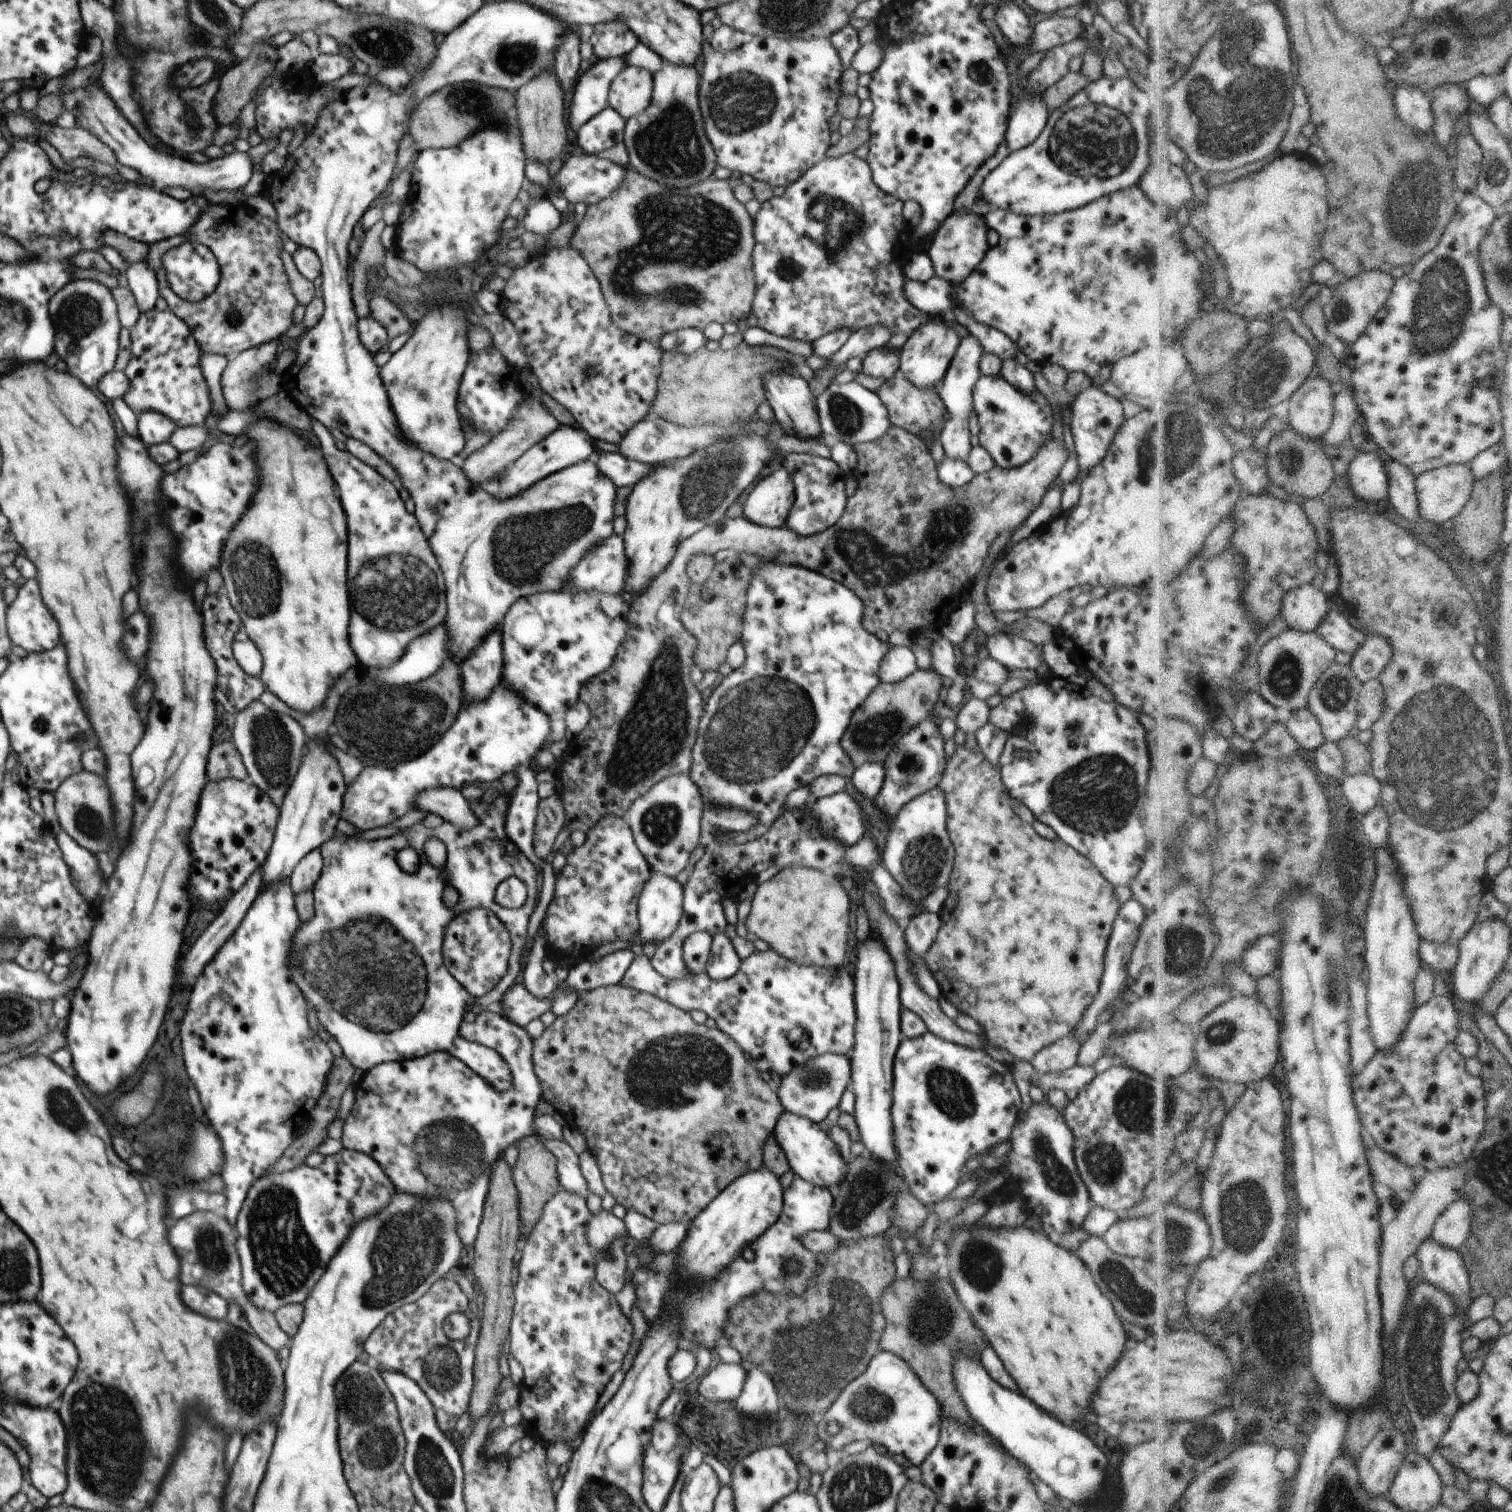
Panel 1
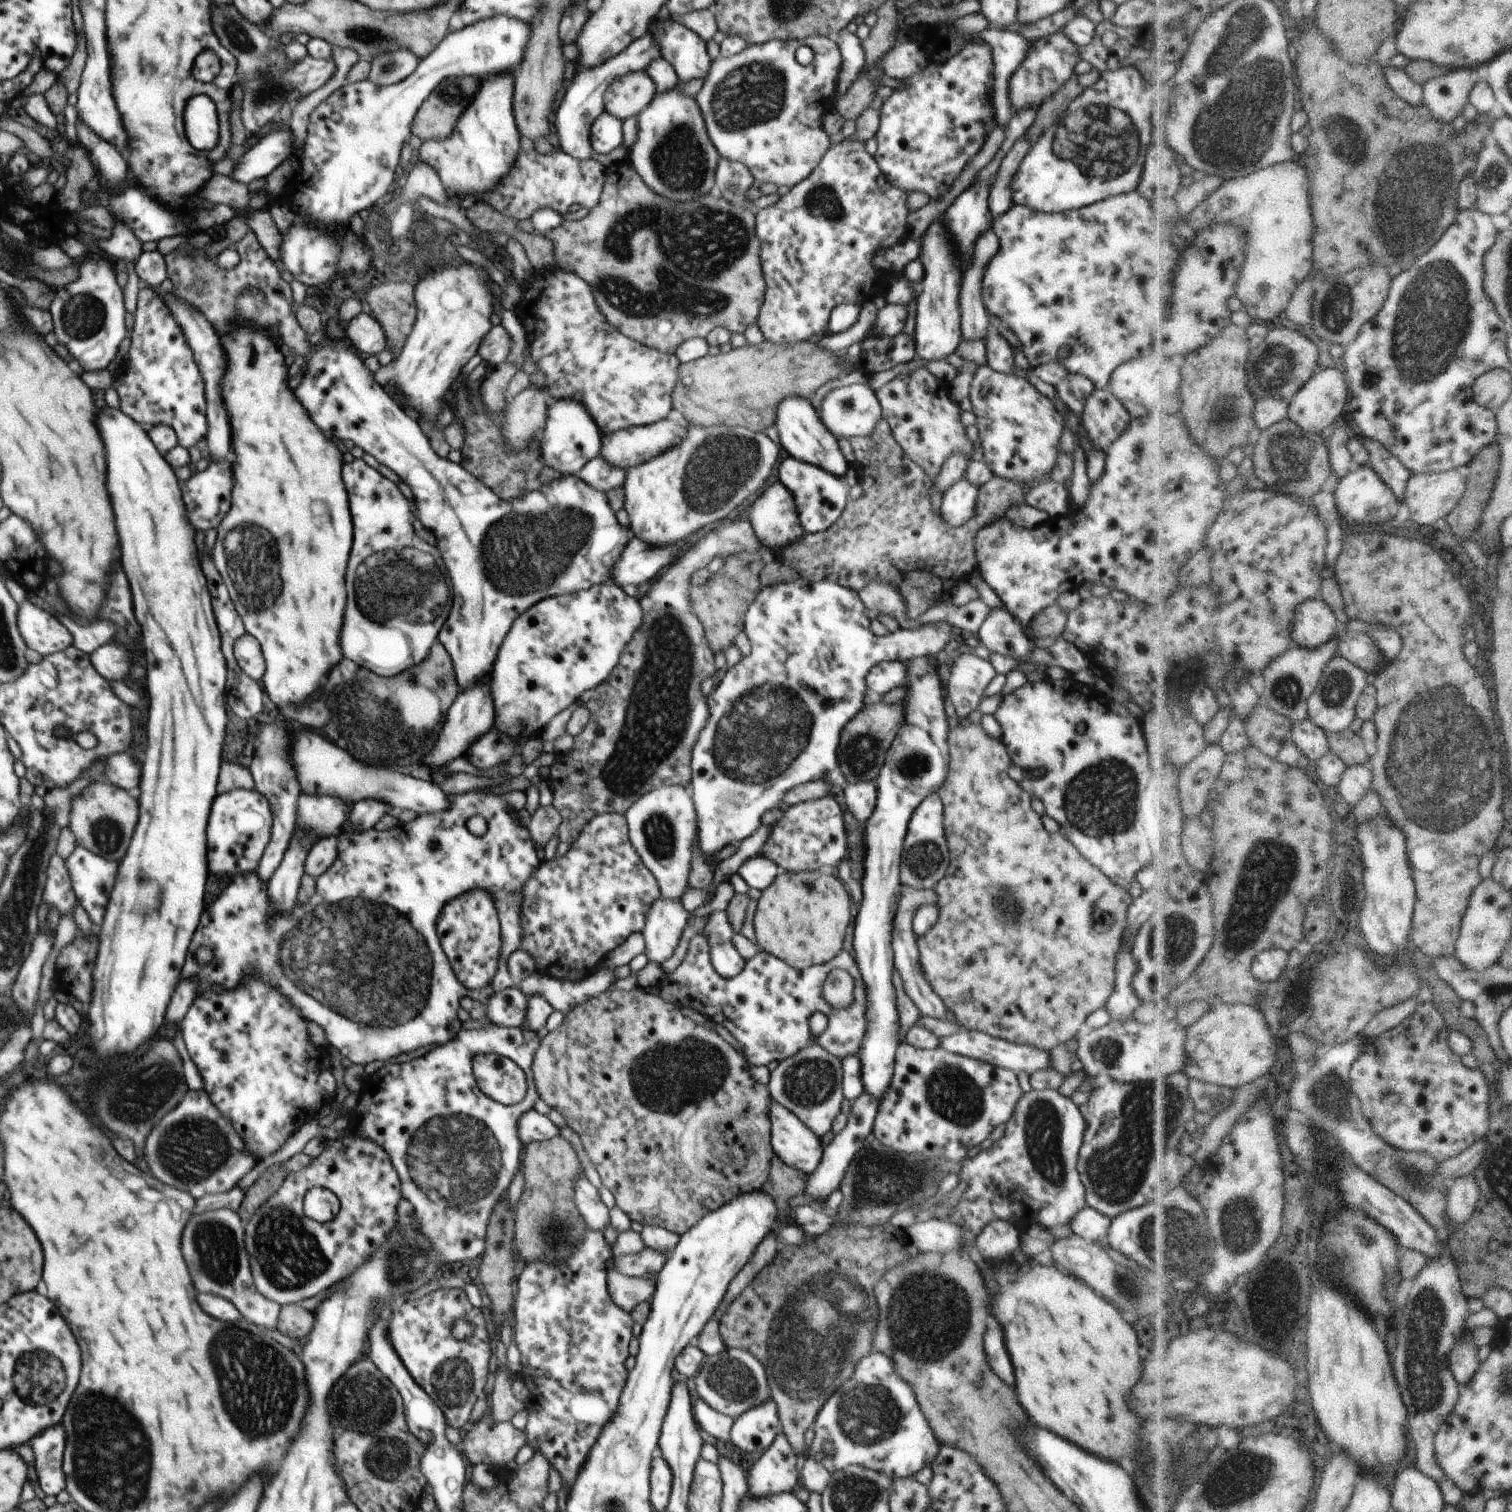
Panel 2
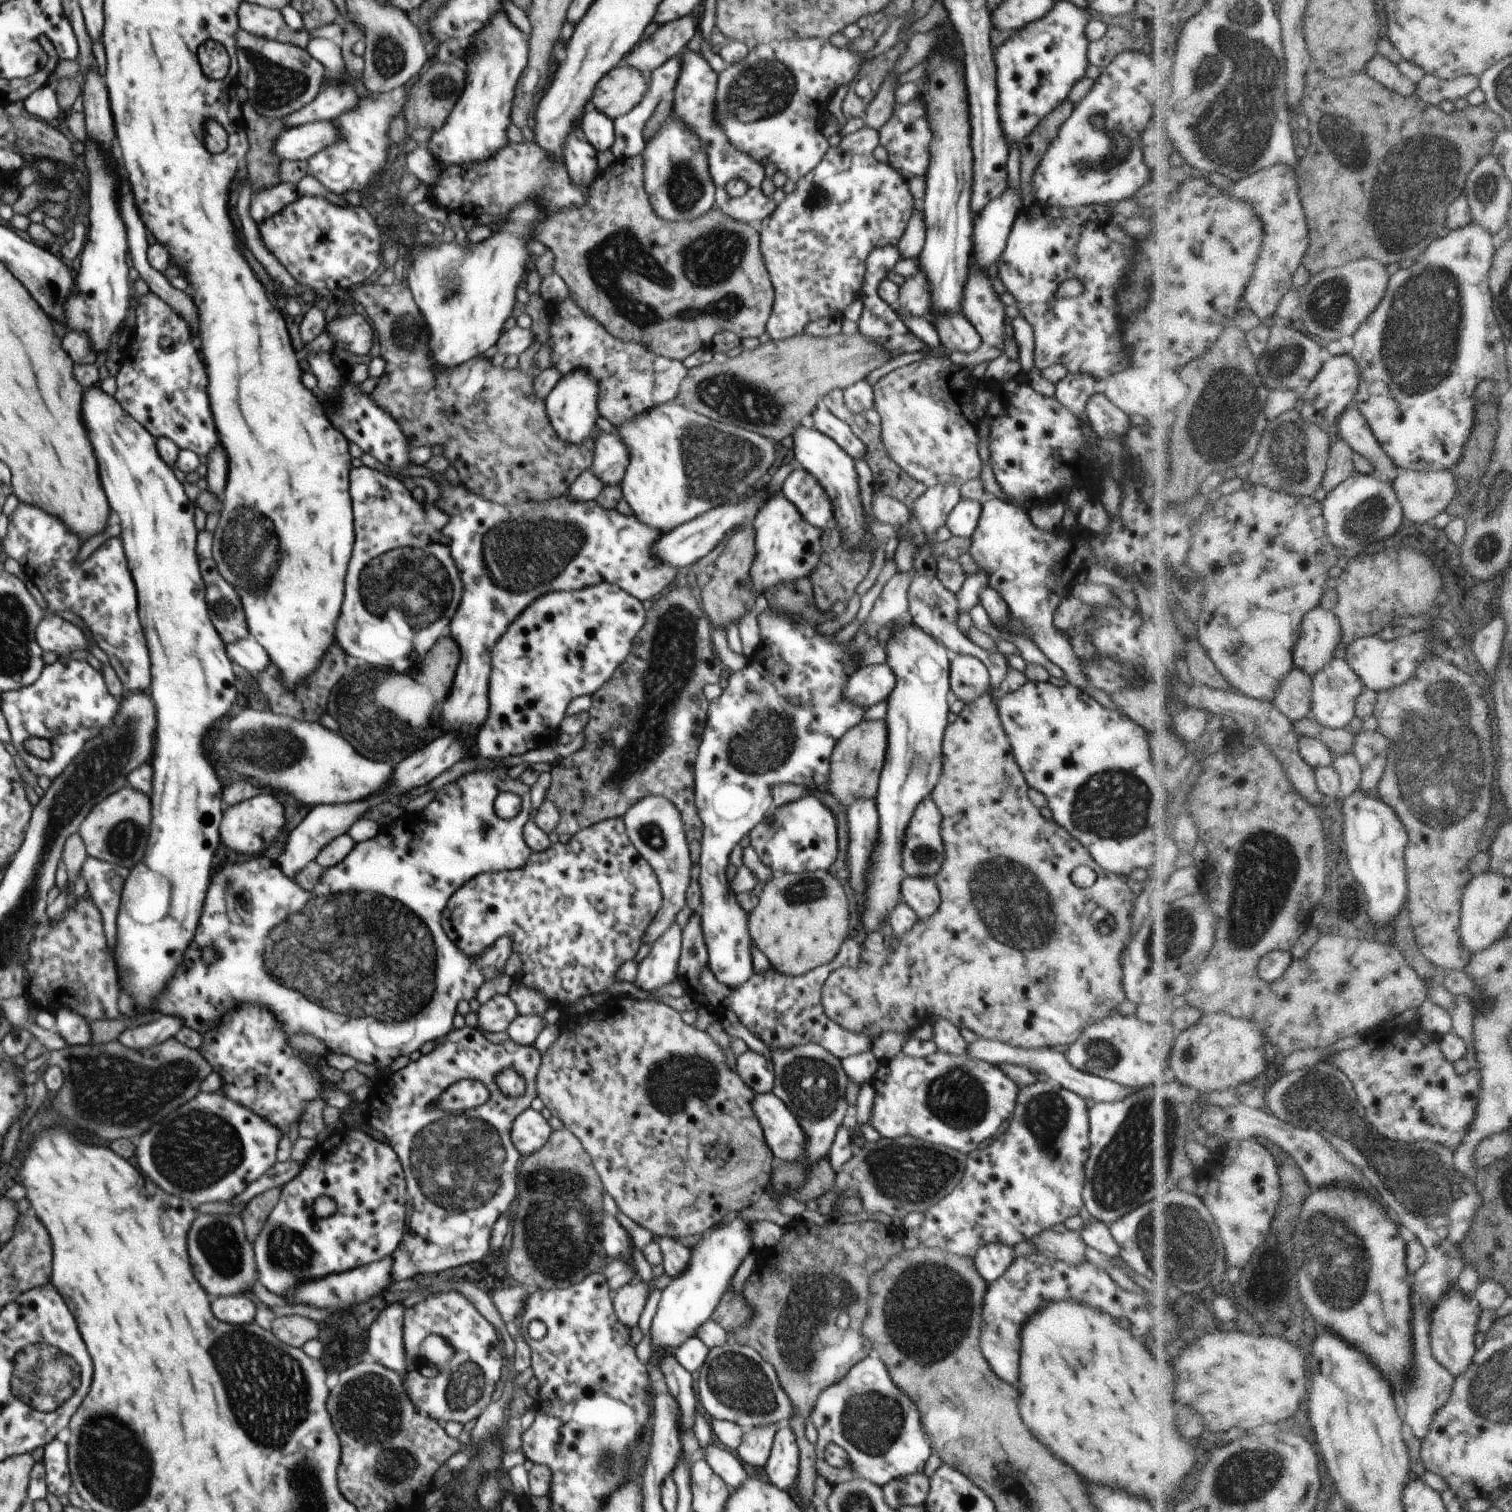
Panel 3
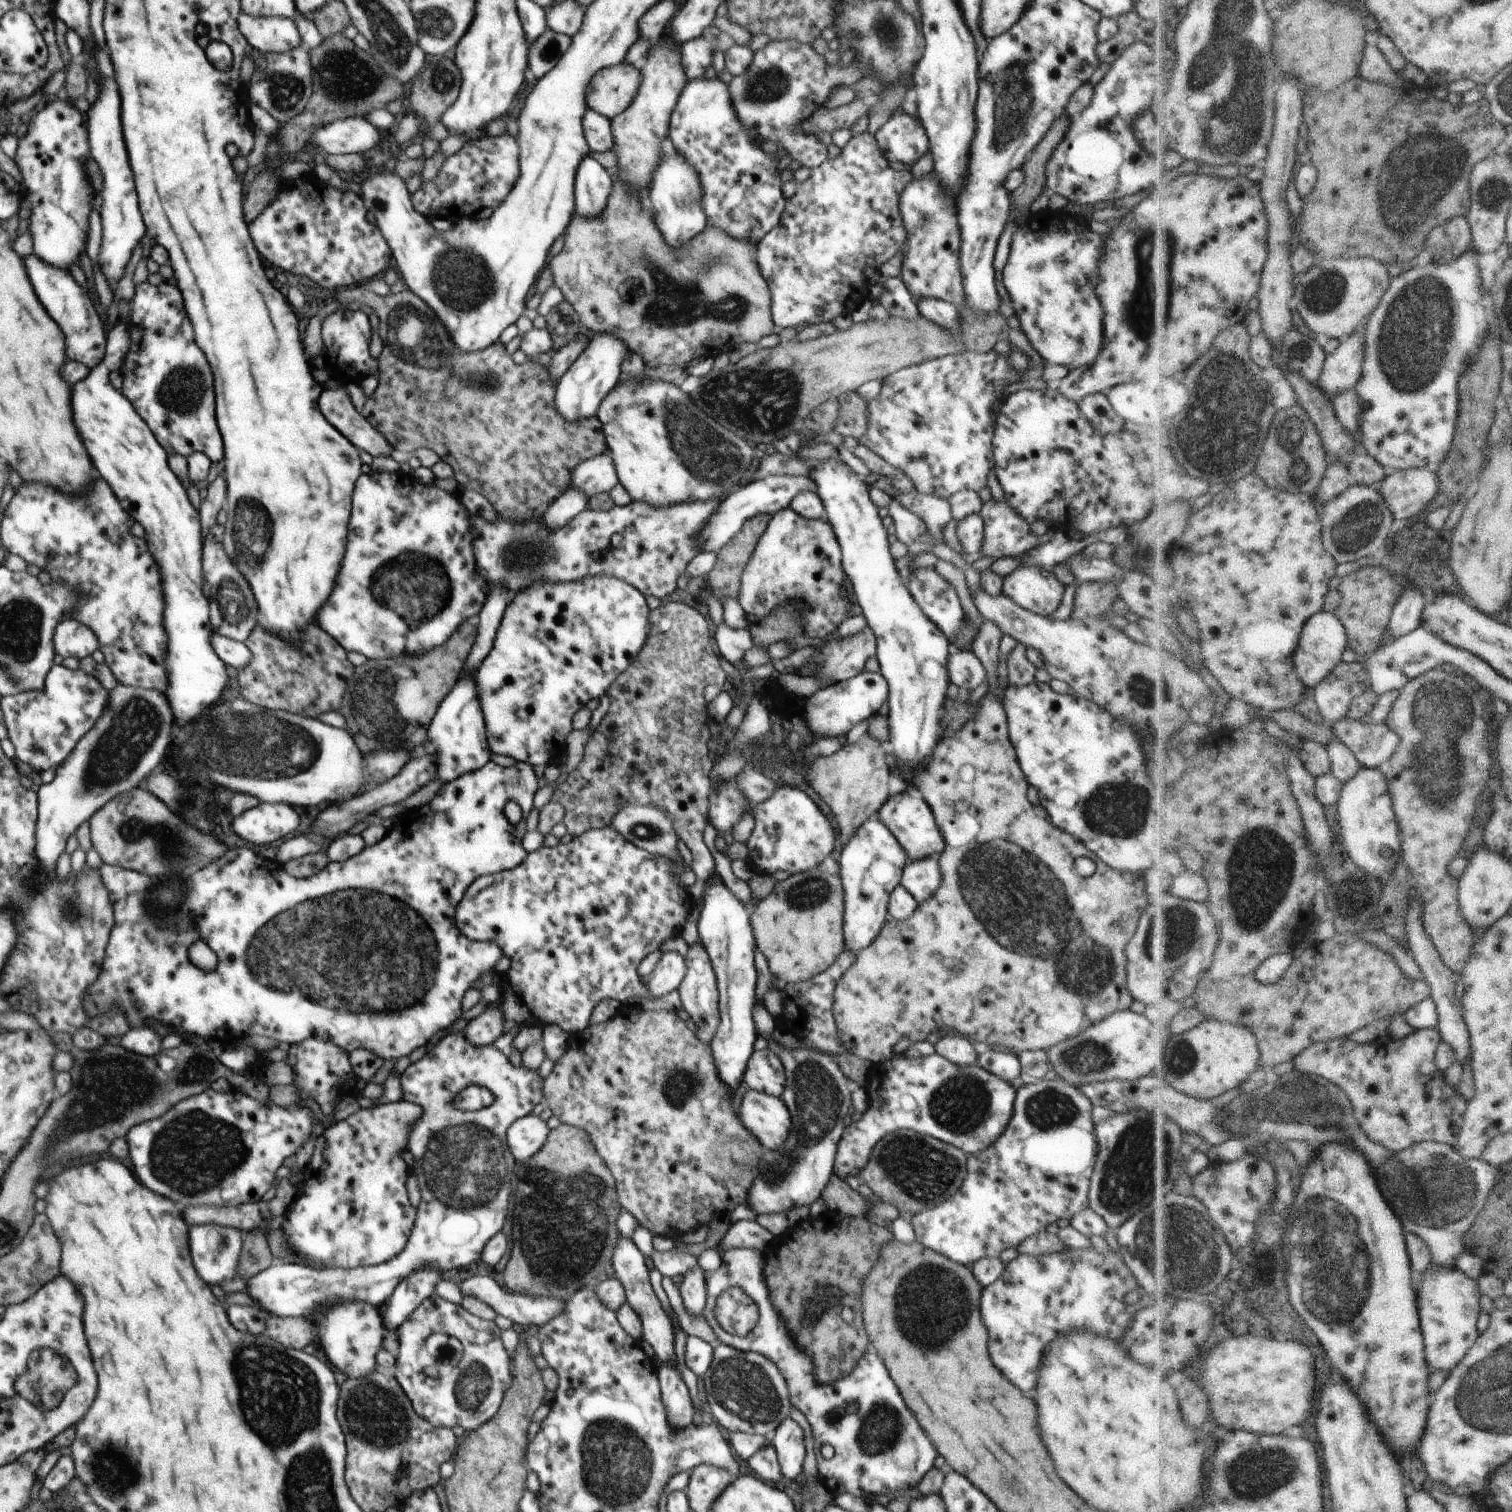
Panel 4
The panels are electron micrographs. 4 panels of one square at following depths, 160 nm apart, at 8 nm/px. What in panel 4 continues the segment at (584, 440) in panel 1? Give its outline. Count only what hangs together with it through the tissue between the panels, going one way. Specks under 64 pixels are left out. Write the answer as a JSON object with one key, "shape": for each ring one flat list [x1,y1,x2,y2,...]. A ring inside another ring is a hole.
{"shape":[[609,332,591,333,591,338,582,354,559,378,555,392,558,412,569,421,594,417,602,399,619,382,621,366,630,352,627,344]]}

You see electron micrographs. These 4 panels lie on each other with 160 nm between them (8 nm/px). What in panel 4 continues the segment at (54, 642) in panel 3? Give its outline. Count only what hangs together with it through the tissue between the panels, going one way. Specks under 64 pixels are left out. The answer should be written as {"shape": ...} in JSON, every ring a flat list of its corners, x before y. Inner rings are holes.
{"shape":[[70,617,61,620,54,629,53,645,62,658,77,658,79,661,90,656,99,648,96,634,91,628]]}

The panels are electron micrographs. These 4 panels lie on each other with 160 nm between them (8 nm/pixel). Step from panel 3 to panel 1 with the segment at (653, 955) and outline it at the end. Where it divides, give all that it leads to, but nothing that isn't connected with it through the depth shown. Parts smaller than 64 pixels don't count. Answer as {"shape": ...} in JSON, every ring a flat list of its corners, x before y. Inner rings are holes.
{"shape":[[652,872,651,877,642,889,637,905,639,944,642,946,646,942,652,942,652,944,657,945,664,943,666,939,669,939,674,934,682,918,683,886,676,879]]}

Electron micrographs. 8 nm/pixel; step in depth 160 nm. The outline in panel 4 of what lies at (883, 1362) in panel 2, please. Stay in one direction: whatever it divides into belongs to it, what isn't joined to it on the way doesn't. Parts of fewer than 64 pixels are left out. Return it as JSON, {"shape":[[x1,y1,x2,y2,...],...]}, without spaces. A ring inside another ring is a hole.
{"shape":[[734,1247,721,1254,720,1268,705,1277,705,1321,713,1328,720,1342,736,1350,765,1356,778,1367,786,1379,790,1402,806,1416,812,1428,820,1481,835,1496,846,1492,858,1497,864,1492,878,1498,915,1487,934,1467,934,1459,939,1452,904,1404,875,1348,870,1347,857,1365,841,1379,830,1384,819,1383,815,1379,813,1358,795,1343,771,1301,763,1271,763,1256,764,1251,748,1247],[733,1286,743,1288,759,1308,759,1321,745,1337,726,1332,718,1324,713,1311,718,1296],[824,1444,834,1448,834,1457,829,1460,820,1453]]}

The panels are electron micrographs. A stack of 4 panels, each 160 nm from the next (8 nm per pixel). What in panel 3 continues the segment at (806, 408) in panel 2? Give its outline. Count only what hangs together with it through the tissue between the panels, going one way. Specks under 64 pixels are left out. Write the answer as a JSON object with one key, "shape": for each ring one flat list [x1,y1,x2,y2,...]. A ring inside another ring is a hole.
{"shape":[[800,424,794,439,794,456,798,466,809,472,825,490,832,503,832,524,837,526,843,538,843,546,854,552,864,549,869,543,868,520,864,515,864,508,860,500,860,486,858,485,858,473,856,464,843,448,840,448,832,438,819,433,816,429,807,428]]}

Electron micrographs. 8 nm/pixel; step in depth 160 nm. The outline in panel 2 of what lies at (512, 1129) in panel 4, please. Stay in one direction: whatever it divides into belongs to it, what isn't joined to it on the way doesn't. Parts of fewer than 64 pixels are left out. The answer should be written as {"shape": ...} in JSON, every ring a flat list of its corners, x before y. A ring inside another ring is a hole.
{"shape":[[534,1109,522,1114,517,1122,517,1133,524,1146,534,1141,550,1140,560,1135,559,1129,546,1115]]}

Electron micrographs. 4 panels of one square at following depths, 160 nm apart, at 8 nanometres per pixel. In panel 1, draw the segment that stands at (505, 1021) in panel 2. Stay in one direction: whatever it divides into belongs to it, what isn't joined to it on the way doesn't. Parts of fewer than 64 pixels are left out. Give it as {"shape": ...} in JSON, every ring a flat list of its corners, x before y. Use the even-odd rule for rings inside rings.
{"shape":[[522,982,514,983,501,998,501,1013,511,1023,526,1027,529,1022,551,1010,551,998,539,1000]]}

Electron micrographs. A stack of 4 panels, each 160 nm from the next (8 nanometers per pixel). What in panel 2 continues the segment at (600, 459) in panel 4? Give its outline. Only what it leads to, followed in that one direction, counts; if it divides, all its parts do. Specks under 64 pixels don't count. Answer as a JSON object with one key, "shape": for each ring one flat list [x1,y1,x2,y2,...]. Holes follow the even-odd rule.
{"shape":[[667,418,649,425,626,427,613,433,602,435,599,456,612,467,618,467,626,471,630,467,638,466,644,461,655,457,658,453,677,445,686,433,684,427]]}

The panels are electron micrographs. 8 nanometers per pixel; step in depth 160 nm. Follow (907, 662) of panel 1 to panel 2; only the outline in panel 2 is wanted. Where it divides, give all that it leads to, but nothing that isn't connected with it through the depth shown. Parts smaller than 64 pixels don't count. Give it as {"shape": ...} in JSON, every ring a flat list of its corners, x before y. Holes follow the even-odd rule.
{"shape":[[884,661,874,665,865,676,868,690,877,692,880,696,892,689,902,686,907,675,905,662]]}

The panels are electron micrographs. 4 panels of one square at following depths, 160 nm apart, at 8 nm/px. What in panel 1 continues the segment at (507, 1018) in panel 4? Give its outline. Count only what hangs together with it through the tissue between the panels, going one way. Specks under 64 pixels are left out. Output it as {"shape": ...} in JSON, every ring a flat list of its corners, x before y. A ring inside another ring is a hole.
{"shape":[[616,815,603,816,590,827,590,830,587,830,585,835,586,838,584,843,581,846,573,847,571,853,567,856,566,865,564,865,562,870,560,870,555,876,554,897,547,907,546,915,542,924,543,936,545,937,546,946,549,951,546,958,553,960,556,967,573,967,576,963,586,960,588,955,594,949,598,948,598,946,602,946,602,944,608,944,608,942,612,942,614,940,633,942,635,937,637,936,639,929,639,920,637,917,637,902,639,901,644,885,648,882,648,879,652,874,651,866,647,863,647,860,644,858,644,856,642,856,642,853,636,846,636,843,633,839,633,832,631,831,631,828,629,827,629,824,624,819,624,817],[474,907,461,912,446,925,443,936,444,964,472,996,481,997,505,976,511,947,510,933,494,912]]}

